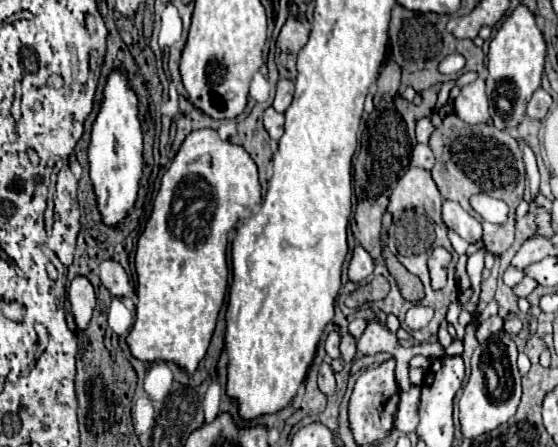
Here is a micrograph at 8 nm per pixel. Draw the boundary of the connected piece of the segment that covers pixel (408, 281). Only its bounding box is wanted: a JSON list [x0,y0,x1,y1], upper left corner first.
[382,248,424,302]

